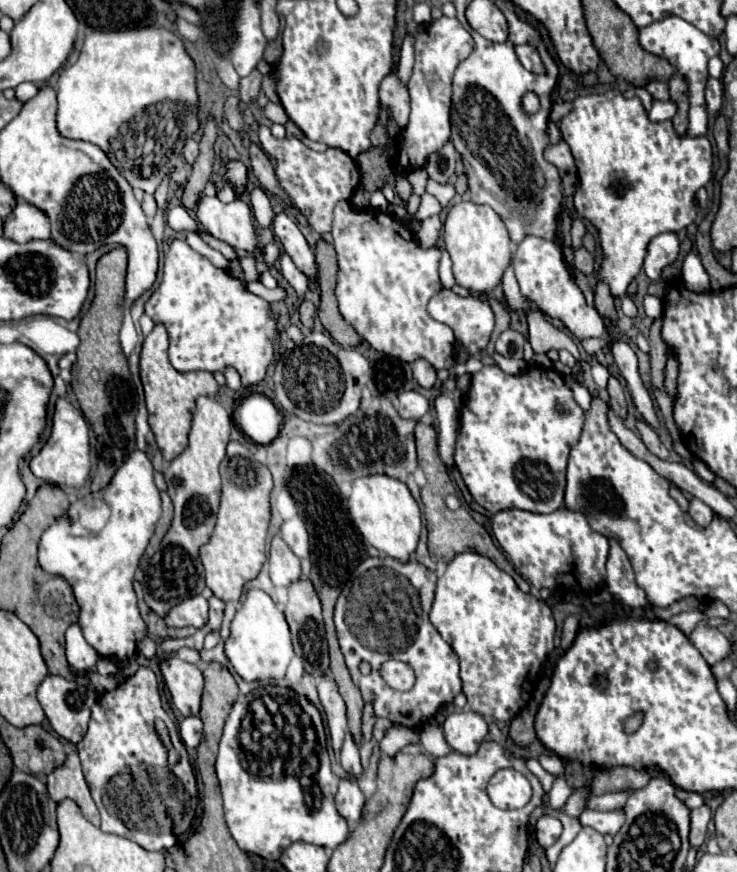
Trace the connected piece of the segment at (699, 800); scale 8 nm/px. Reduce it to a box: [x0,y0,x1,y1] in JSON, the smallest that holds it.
[676,788,704,810]

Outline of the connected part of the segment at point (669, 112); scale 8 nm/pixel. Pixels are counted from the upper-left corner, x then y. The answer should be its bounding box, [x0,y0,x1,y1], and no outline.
[648,100,676,122]

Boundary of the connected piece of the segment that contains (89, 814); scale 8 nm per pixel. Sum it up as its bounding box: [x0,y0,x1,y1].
[48,752,100,826]

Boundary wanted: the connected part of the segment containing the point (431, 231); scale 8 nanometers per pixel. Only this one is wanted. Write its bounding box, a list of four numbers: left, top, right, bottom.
[418,216,442,248]

